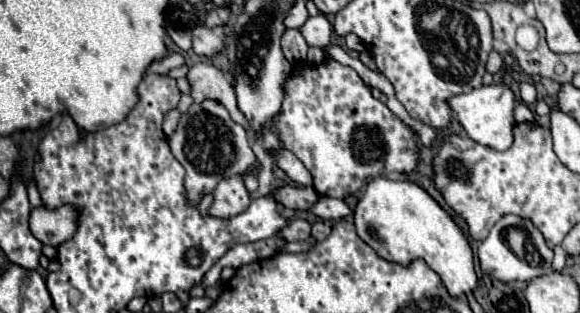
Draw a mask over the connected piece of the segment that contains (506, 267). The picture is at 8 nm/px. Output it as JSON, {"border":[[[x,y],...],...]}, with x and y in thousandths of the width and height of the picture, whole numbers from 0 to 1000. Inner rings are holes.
{"border":[[[871,687],[871,693],[847,732],[843,757],[829,776],[822,815],[826,815],[826,834],[829,834],[833,872],[843,872],[843,879],[850,879],[853,891],[871,898],[871,904],[878,904],[878,898],[916,898],[916,891],[922,891],[926,879],[940,879],[940,872],[950,866],[950,834],[953,834],[953,802],[940,783],[940,757],[933,751],[933,738],[926,738],[926,725],[922,725],[912,700],[902,700],[902,693],[895,693],[895,687]],[[874,725],[902,725],[902,732],[909,732],[909,744],[916,751],[916,764],[919,764],[926,802],[933,808],[929,847],[912,847],[905,827],[895,827],[895,821],[881,802],[881,789],[878,789],[878,776],[874,776],[874,744],[871,744]]]}

